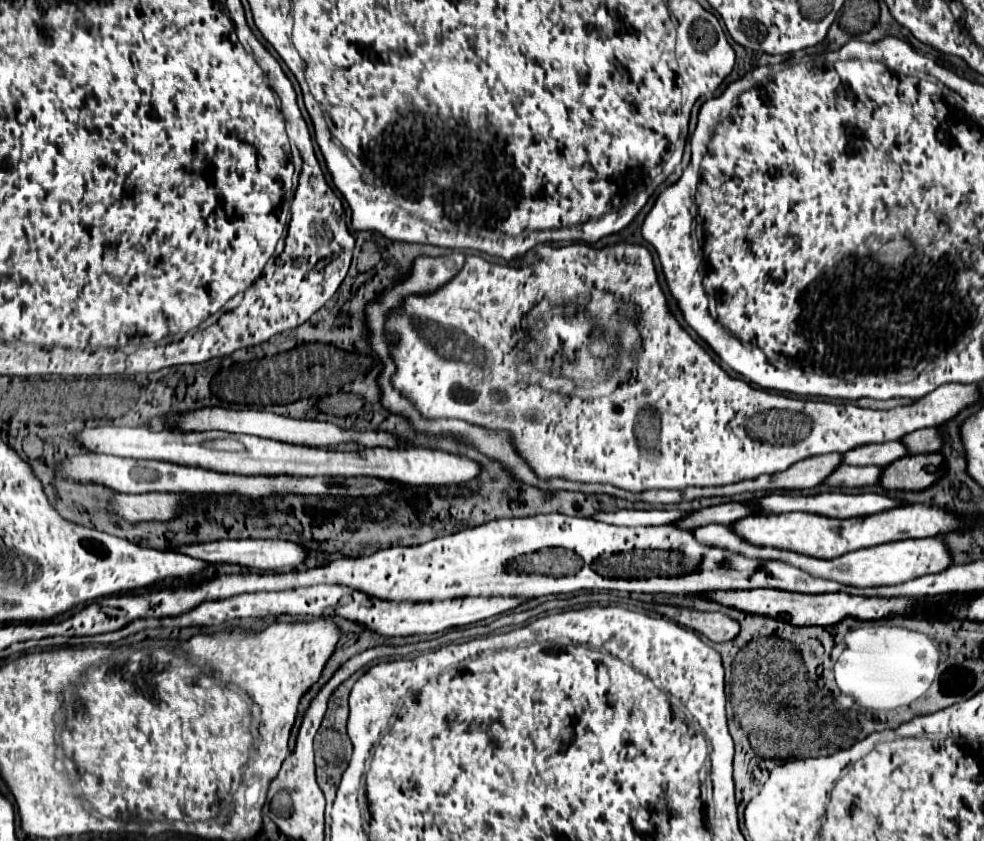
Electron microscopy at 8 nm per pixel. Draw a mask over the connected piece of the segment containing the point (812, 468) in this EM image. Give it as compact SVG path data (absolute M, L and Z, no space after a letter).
M826 454L812 456L810 460L802 460L792 464L786 472L778 472L774 476L758 476L754 480L756 490L804 490L818 486L830 472L840 466L842 456Z

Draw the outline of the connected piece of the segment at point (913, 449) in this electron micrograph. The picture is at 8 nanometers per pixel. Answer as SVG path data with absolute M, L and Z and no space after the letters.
M922 428L918 432L910 432L910 436L904 436L902 444L910 448L910 454L938 452L942 448L942 436L936 432L936 428Z

